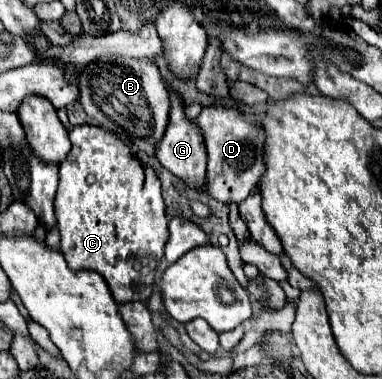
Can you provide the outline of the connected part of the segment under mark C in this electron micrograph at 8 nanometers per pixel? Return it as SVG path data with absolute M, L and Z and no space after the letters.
M75 126L69 132L71 152L59 166L59 190L55 196L55 216L61 234L61 254L71 270L93 270L105 278L119 304L147 302L153 292L155 272L163 260L163 246L169 238L161 184L153 168L141 164L127 144L99 126Z

